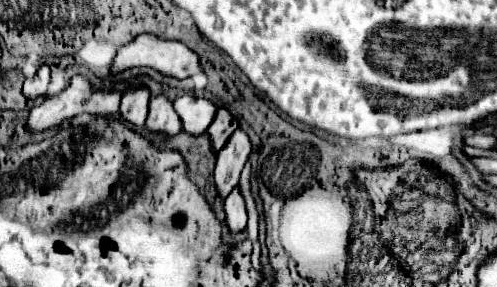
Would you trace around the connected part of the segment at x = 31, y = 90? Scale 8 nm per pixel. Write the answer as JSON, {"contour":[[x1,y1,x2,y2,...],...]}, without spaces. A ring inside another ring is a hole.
{"contour":[[44,64,40,66,40,70,36,72,36,76,32,80,24,82,24,96,28,100,36,100,38,96,44,96,50,84,50,68]]}

